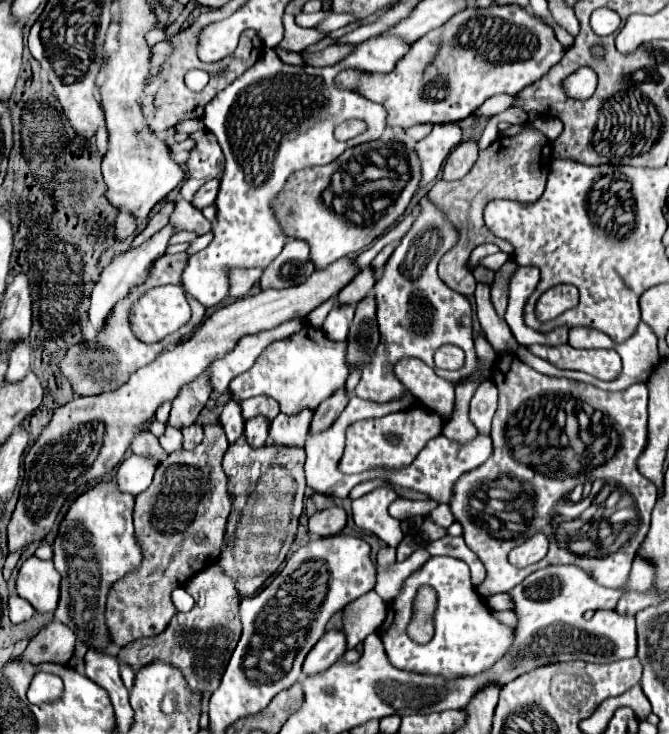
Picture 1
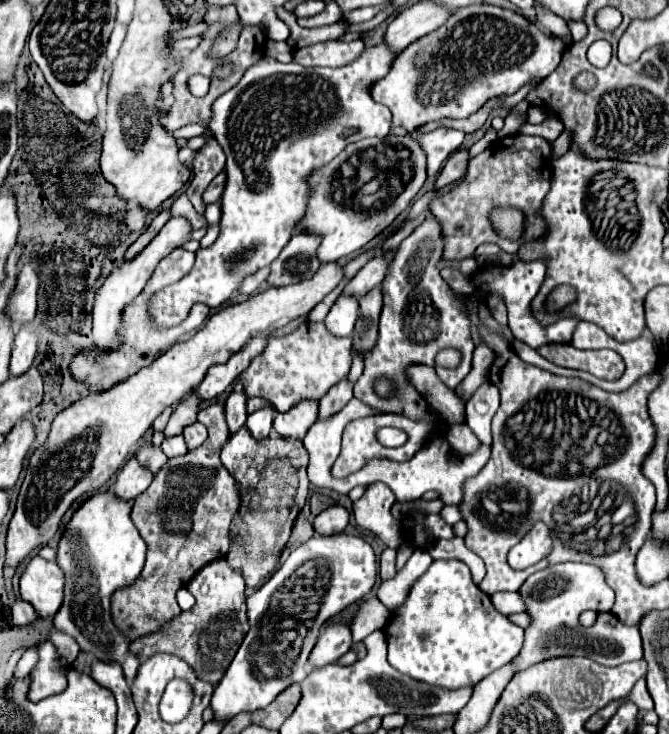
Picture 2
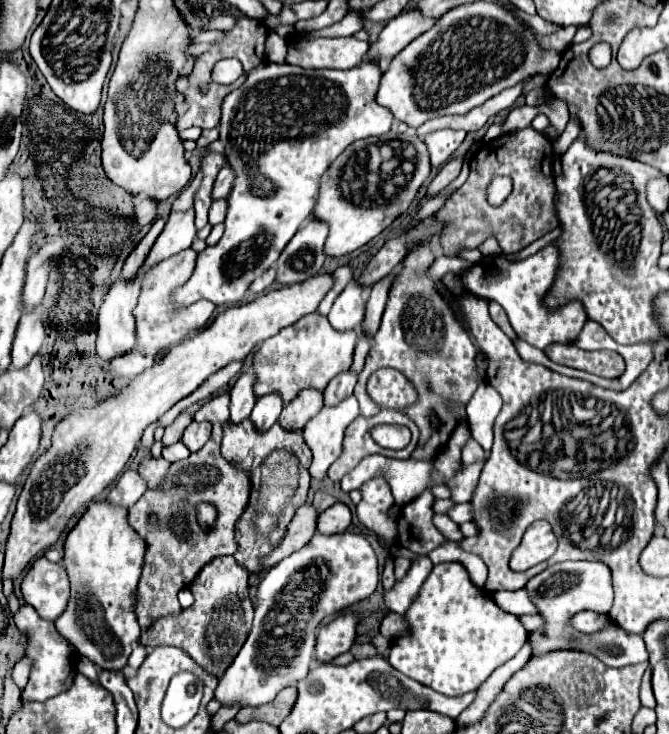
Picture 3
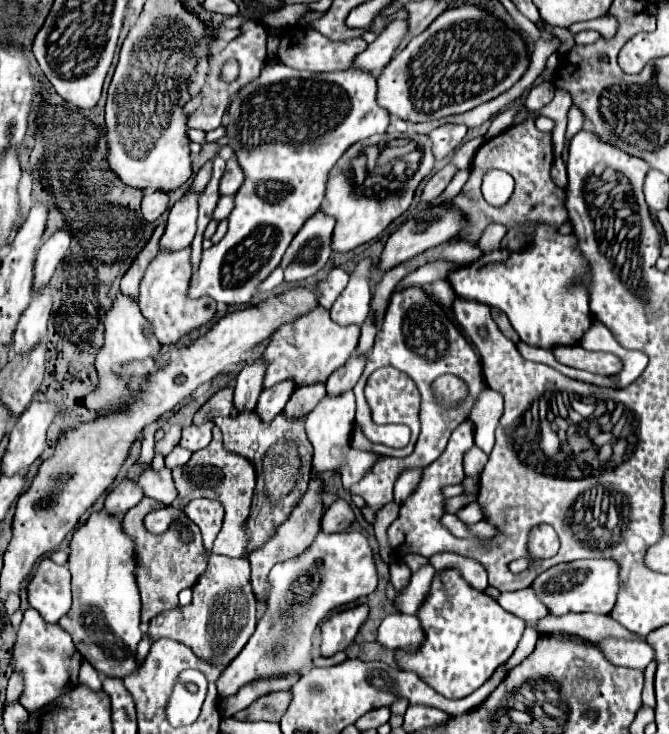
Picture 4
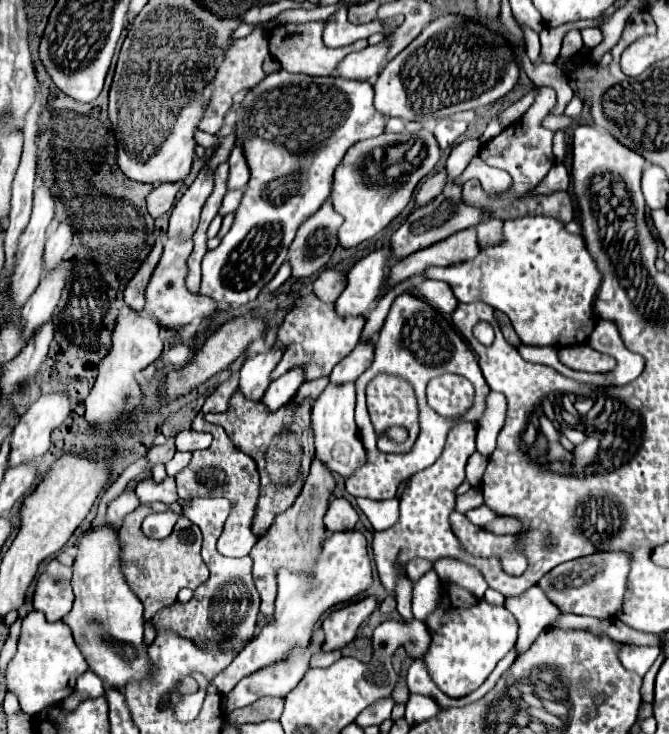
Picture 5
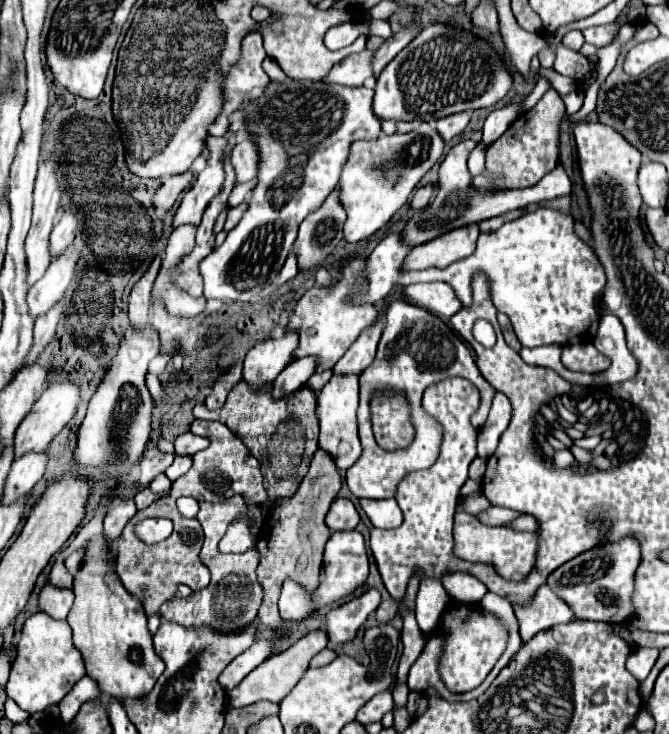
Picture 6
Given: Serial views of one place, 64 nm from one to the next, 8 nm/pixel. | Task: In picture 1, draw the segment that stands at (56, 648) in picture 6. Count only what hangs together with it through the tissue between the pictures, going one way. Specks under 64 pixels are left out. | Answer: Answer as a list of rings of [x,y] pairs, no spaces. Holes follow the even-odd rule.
[[[12,594],[12,596],[8,598],[8,608],[10,608],[10,622],[12,622],[12,624],[20,624],[20,622],[32,618],[32,614],[36,612],[30,602],[22,600],[22,598],[16,596],[16,594]],[[38,672],[32,678],[26,696],[30,704],[46,704],[46,702],[56,702],[62,696],[62,690],[64,690],[64,684],[58,676]]]

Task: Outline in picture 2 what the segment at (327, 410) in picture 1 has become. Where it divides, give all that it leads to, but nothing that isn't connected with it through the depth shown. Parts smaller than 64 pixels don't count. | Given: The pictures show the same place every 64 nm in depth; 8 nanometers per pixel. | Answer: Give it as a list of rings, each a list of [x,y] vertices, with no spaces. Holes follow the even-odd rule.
[[[342,380],[340,384],[336,384],[336,388],[332,388],[322,400],[320,400],[320,410],[318,410],[318,420],[326,420],[334,414],[338,414],[348,400],[352,398],[352,384],[348,380]]]

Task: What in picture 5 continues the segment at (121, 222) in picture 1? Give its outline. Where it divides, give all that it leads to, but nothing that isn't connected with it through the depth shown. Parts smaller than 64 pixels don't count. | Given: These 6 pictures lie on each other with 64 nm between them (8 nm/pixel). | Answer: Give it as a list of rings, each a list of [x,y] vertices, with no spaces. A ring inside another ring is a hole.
[[[180,182],[176,184],[160,184],[158,188],[154,188],[148,196],[146,196],[146,206],[148,206],[148,214],[152,218],[158,218],[162,214],[166,214],[172,206],[174,206],[174,196],[180,188]]]

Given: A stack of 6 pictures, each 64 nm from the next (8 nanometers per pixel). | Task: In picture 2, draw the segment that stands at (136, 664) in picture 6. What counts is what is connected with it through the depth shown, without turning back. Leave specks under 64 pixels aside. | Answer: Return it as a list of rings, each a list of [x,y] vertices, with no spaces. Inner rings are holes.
[[[112,490],[98,492],[90,498],[86,498],[78,506],[78,510],[72,514],[70,522],[66,524],[64,534],[58,542],[58,550],[56,550],[56,564],[60,564],[66,584],[64,584],[64,602],[54,616],[54,626],[58,630],[74,636],[84,652],[90,652],[94,658],[104,660],[104,662],[124,662],[124,658],[128,654],[128,644],[130,644],[130,640],[124,638],[118,632],[118,628],[114,628],[114,624],[112,624],[110,596],[116,588],[134,582],[140,576],[142,566],[144,566],[146,544],[130,520],[130,510],[132,510],[130,502],[118,498]]]

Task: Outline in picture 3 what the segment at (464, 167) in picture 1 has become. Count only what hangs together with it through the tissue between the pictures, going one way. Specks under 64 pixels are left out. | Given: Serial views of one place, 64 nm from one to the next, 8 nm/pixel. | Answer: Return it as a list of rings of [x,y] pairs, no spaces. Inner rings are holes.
[[[458,156],[458,158],[452,158],[438,174],[436,174],[436,178],[432,180],[432,184],[428,186],[428,194],[436,194],[436,192],[440,192],[444,186],[448,186],[458,174],[460,174],[460,168],[462,168],[462,156]]]

